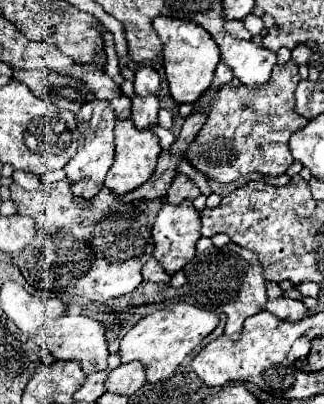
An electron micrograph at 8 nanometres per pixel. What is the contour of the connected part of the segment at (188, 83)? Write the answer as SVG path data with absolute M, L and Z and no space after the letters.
M155 17L153 27L163 43L163 67L169 81L169 91L177 103L195 103L211 85L215 67L219 63L219 49L215 47L211 35L191 21L181 21L175 17Z

